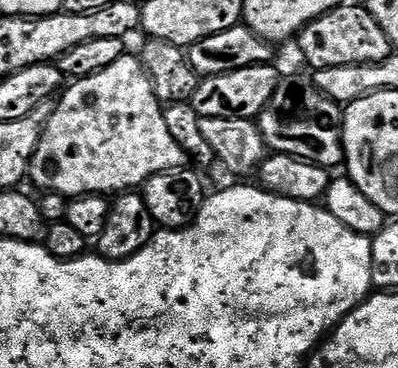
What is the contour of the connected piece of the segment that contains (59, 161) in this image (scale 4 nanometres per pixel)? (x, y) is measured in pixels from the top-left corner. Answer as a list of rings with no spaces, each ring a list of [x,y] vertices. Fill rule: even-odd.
[[[125,53],[112,65],[77,78],[71,85],[59,96],[28,166],[28,179],[41,187],[41,192],[112,197],[143,188],[146,180],[158,173],[179,171],[185,166],[184,151],[170,137],[164,107],[135,54]]]

